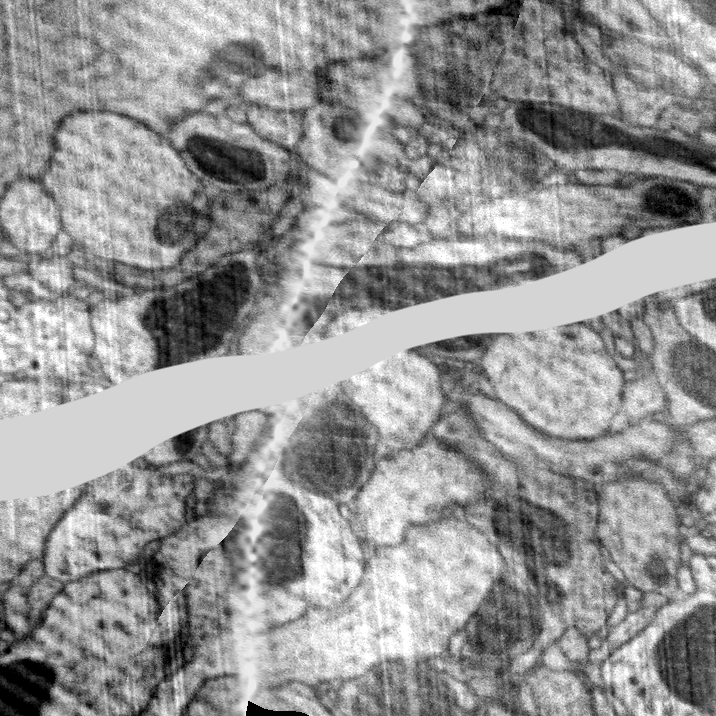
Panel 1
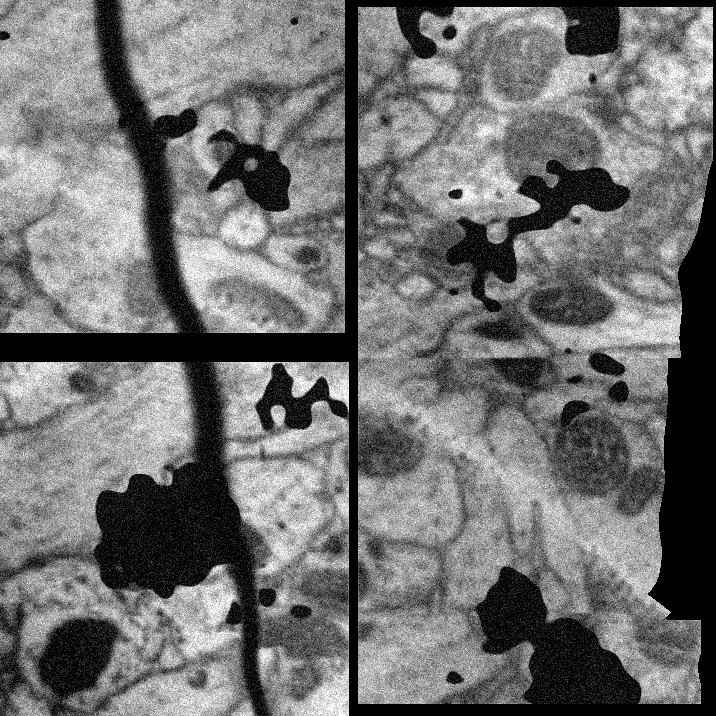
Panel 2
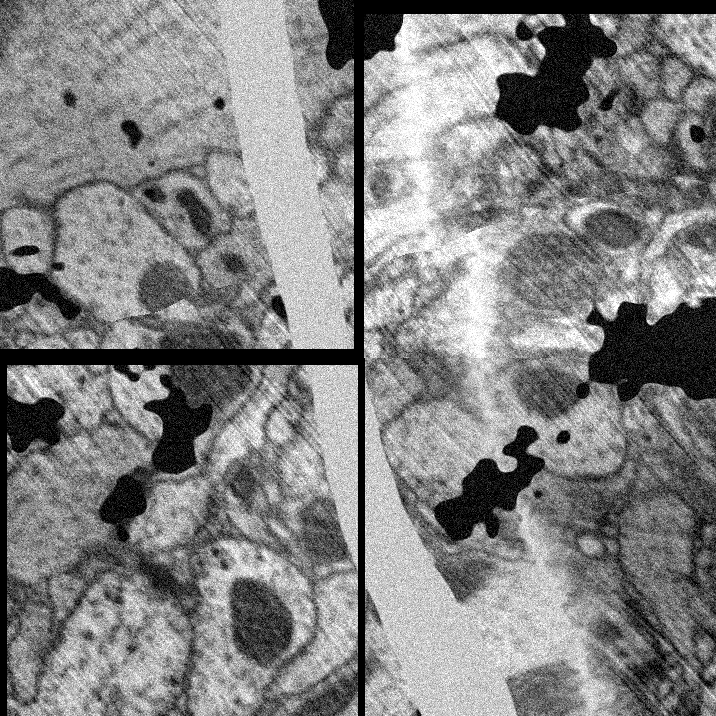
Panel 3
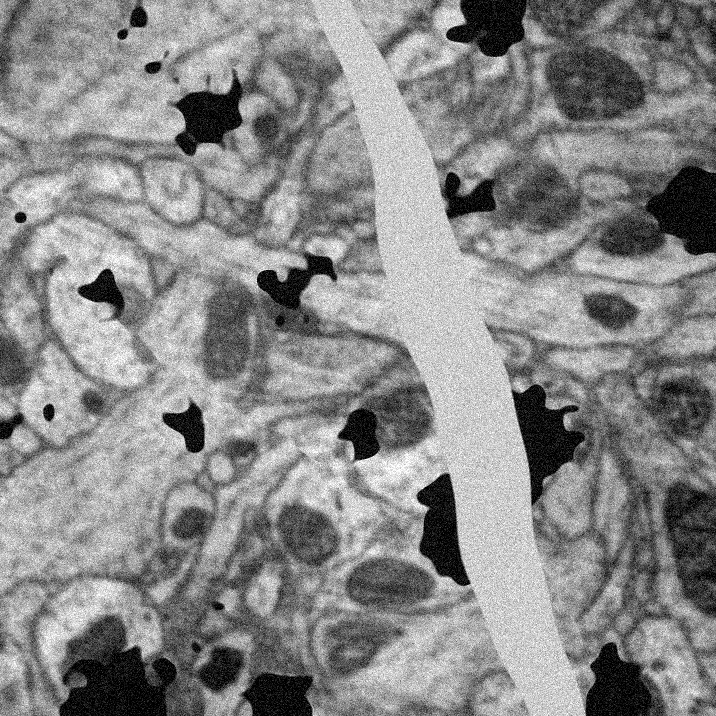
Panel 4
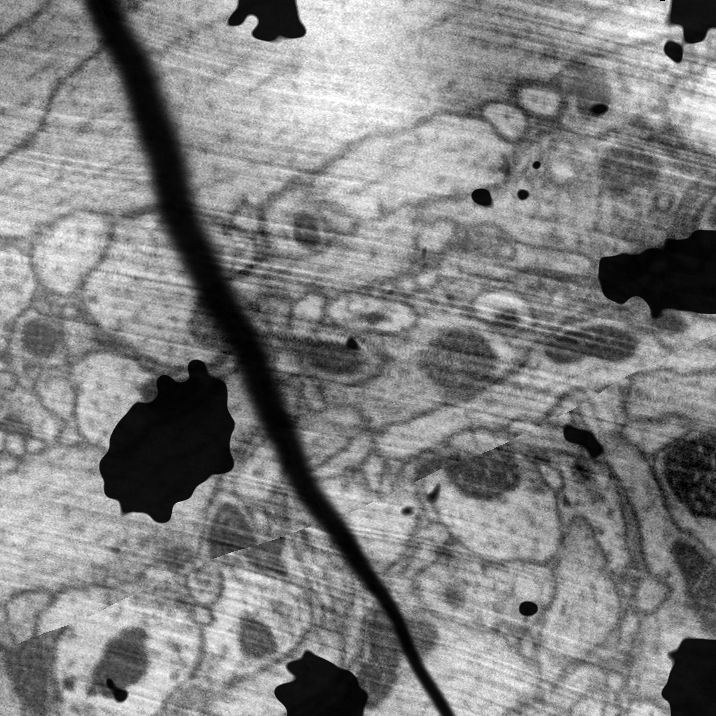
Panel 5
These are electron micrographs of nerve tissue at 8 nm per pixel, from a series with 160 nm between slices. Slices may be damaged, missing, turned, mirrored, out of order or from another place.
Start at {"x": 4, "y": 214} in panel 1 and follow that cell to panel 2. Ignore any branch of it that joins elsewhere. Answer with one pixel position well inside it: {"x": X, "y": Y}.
{"x": 15, "y": 202}

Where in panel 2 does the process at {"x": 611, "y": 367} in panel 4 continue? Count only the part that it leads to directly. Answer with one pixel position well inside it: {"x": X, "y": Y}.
{"x": 467, "y": 410}

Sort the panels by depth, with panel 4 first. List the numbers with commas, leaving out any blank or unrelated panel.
4, 2, 5, 3, 1

